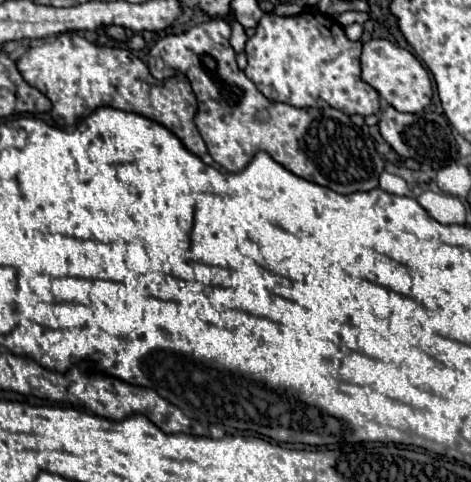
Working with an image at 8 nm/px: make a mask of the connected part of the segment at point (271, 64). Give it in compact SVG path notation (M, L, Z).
M318 11L310 13L300 13L294 17L278 17L266 13L258 27L256 33L248 39L246 43L246 75L252 79L252 83L258 87L258 91L268 97L270 101L282 101L294 107L334 107L346 115L378 115L380 103L378 103L378 93L360 77L360 51L362 43L360 41L350 41L344 35L344 29L336 23L336 39L332 37L330 29L322 25L322 21L330 21Z

